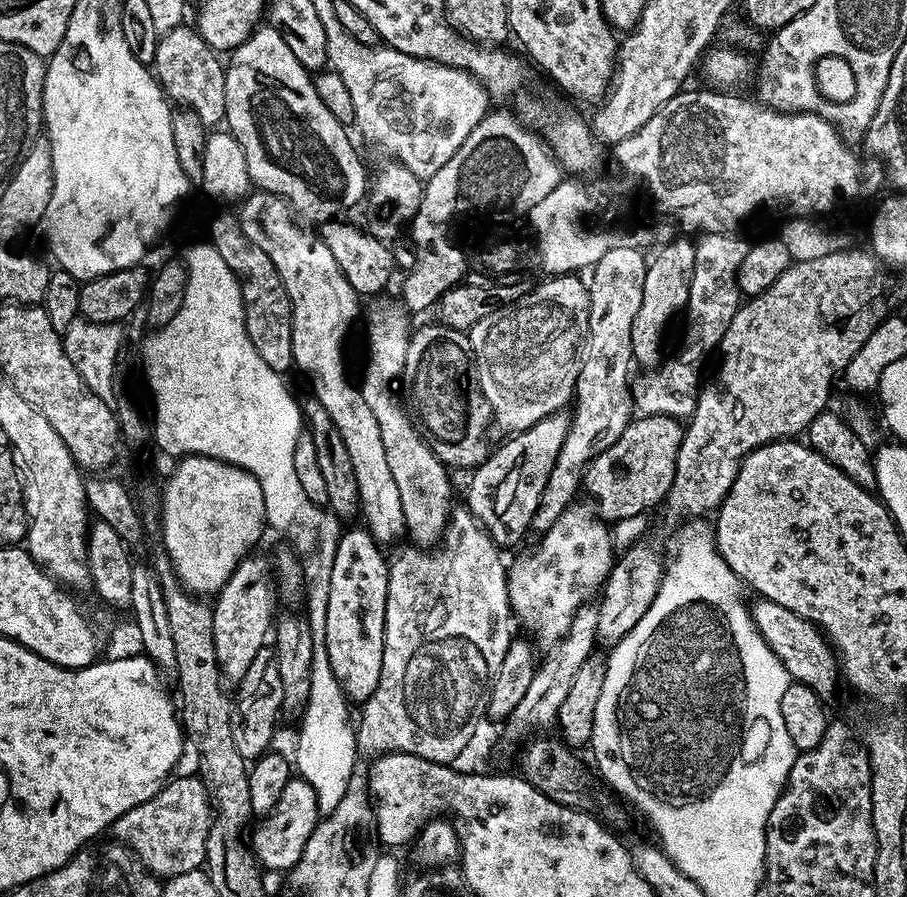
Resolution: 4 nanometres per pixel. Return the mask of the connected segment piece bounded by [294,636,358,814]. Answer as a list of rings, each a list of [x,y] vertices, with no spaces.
[[[320,636],[320,640],[313,640],[313,661],[310,665],[310,694],[308,704],[304,707],[304,715],[299,721],[300,737],[296,740],[296,760],[294,756],[294,768],[299,779],[304,780],[314,790],[318,798],[318,806],[321,813],[333,812],[342,802],[342,794],[346,794],[348,783],[353,772],[357,771],[358,753],[356,750],[356,733],[354,724],[348,721],[348,705],[350,700],[345,695],[343,685],[336,679],[334,670],[330,666],[329,651],[326,648],[326,636]]]

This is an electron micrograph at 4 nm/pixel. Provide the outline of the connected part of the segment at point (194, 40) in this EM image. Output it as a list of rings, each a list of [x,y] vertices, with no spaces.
[[[179,26],[159,37],[157,53],[154,54],[151,67],[169,101],[194,110],[194,114],[198,114],[198,118],[204,125],[212,126],[224,120],[226,110],[225,65],[216,51],[201,38],[195,27],[186,27]]]

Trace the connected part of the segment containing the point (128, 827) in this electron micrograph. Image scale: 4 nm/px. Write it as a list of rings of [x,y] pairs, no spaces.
[[[199,775],[178,777],[169,779],[154,798],[139,803],[134,809],[120,815],[110,829],[111,835],[114,834],[113,839],[131,849],[133,855],[142,860],[144,867],[158,878],[171,878],[194,872],[205,863],[206,842],[212,825],[212,803]]]

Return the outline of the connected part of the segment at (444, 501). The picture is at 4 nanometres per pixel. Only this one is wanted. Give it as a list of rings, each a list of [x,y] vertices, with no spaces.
[[[384,302],[384,312],[376,316],[375,324],[380,324],[376,332],[366,332],[368,342],[368,361],[364,364],[364,377],[359,377],[362,402],[370,406],[374,413],[374,419],[378,421],[378,430],[382,430],[382,446],[386,449],[386,462],[390,466],[390,474],[394,474],[394,482],[398,485],[398,494],[402,497],[402,512],[404,514],[404,527],[407,535],[412,535],[412,540],[417,544],[417,549],[428,550],[441,543],[444,531],[448,528],[448,517],[451,516],[454,507],[452,501],[452,480],[449,469],[436,457],[436,451],[431,444],[424,439],[420,429],[412,425],[412,420],[404,409],[403,399],[392,389],[392,383],[401,379],[406,362],[406,350],[408,349],[408,337],[410,326],[404,323],[405,309],[392,302]]]

